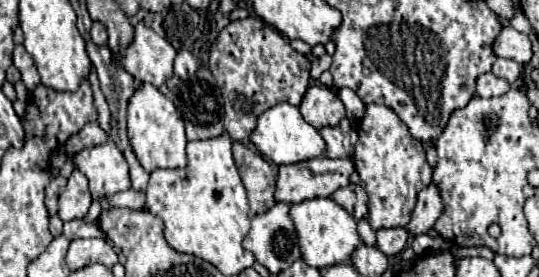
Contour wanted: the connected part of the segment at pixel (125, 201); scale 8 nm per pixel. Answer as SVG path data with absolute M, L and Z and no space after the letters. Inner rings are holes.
M127 190L127 192L119 192L119 194L111 196L109 202L111 202L115 208L141 210L141 208L145 206L145 194L143 194L143 192L135 192L135 190Z

